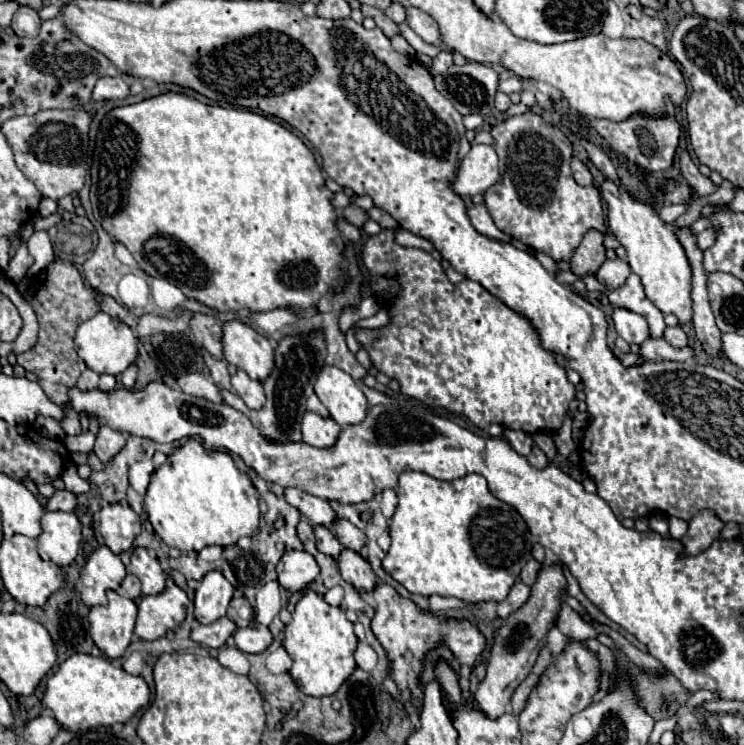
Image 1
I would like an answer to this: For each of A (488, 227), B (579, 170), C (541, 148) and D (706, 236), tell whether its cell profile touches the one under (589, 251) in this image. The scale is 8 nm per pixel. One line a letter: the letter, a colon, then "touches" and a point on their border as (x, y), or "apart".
A: apart
B: apart
C: touches (583, 237)
D: apart

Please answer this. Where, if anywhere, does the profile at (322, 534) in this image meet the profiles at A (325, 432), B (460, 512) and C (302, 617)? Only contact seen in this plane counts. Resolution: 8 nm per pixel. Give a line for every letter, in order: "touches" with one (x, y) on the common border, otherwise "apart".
A: apart
B: apart
C: apart

